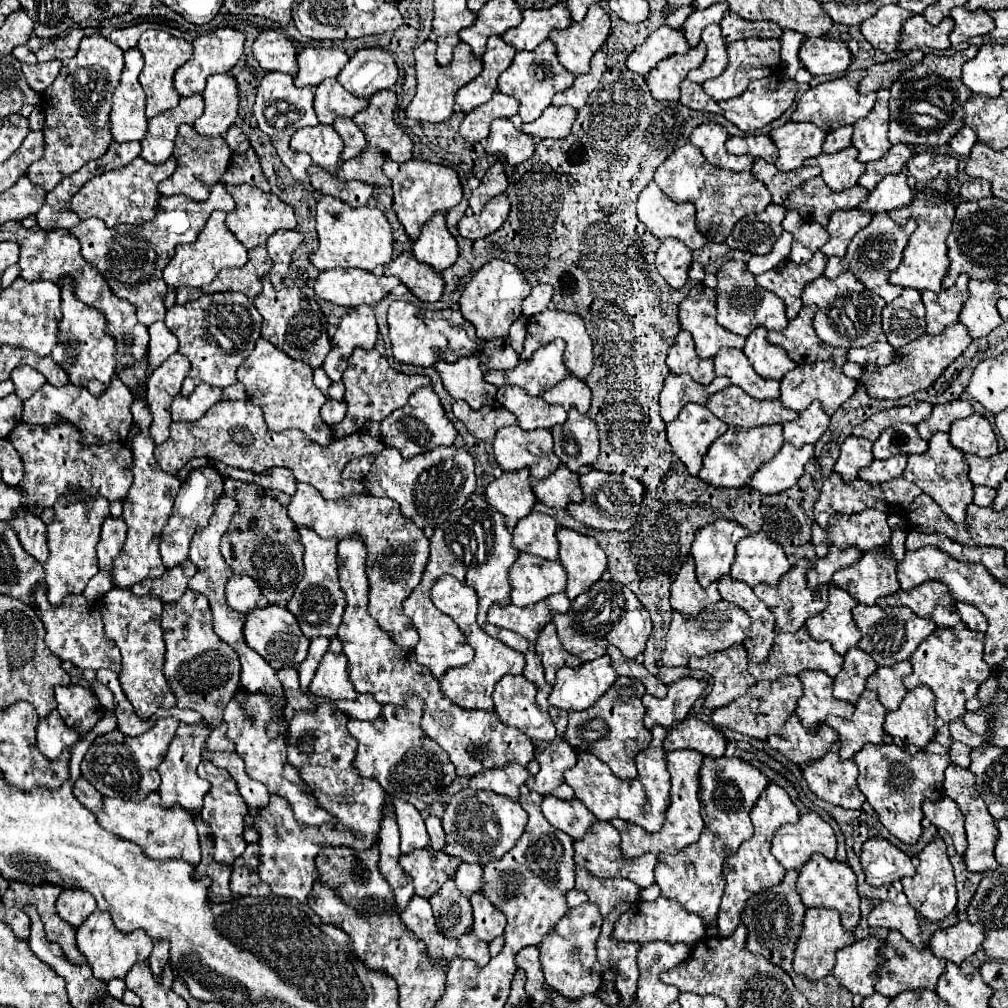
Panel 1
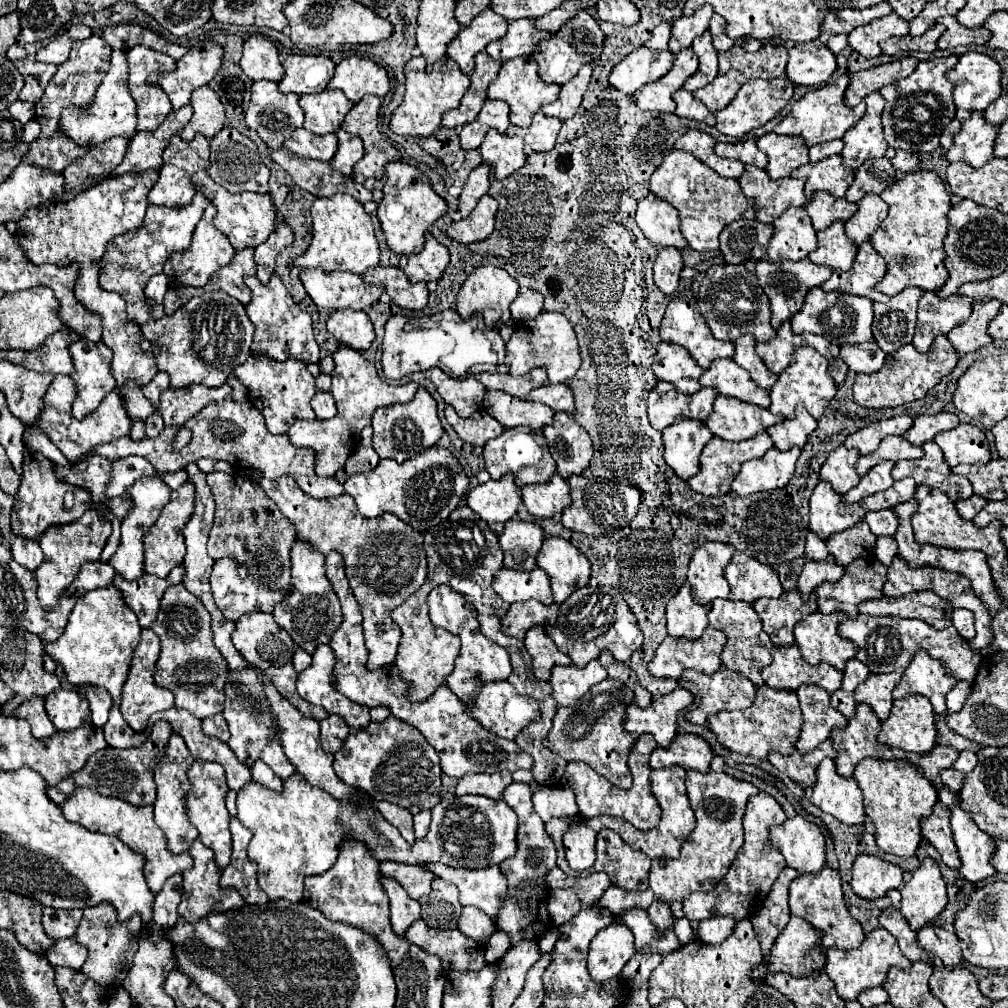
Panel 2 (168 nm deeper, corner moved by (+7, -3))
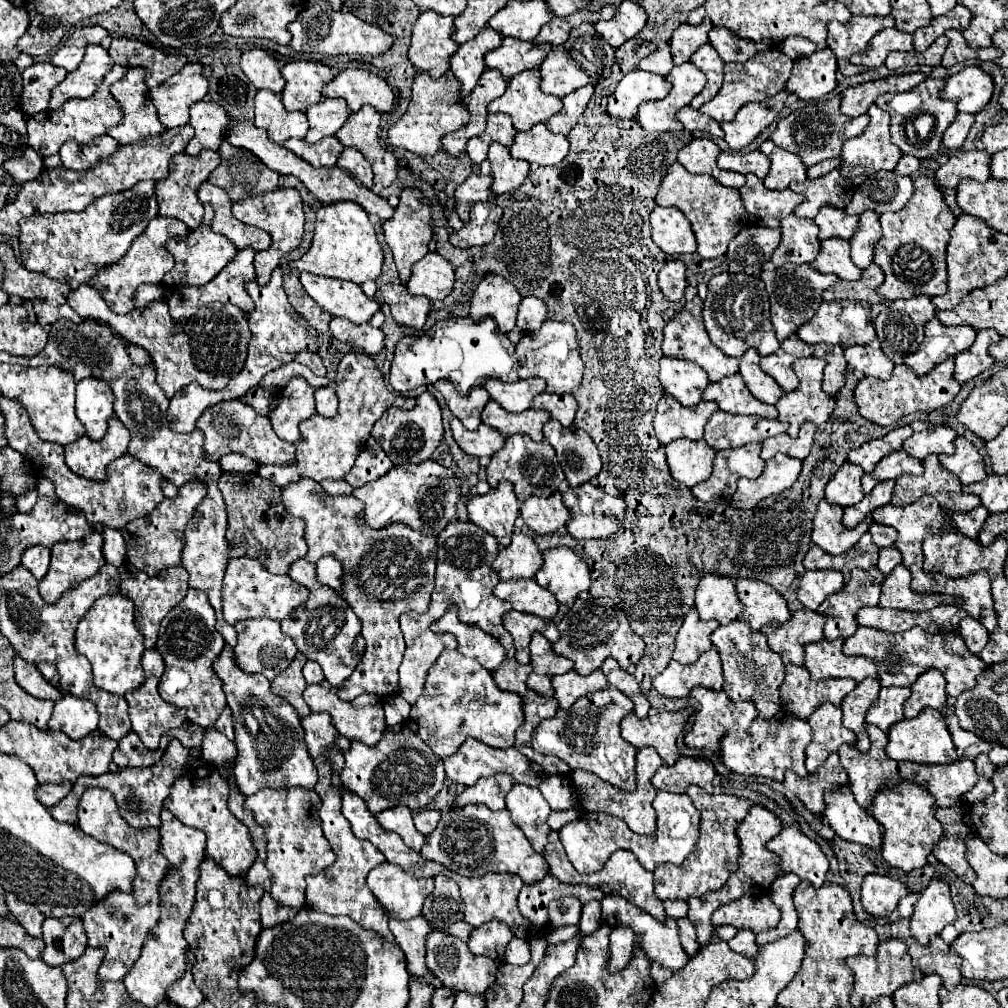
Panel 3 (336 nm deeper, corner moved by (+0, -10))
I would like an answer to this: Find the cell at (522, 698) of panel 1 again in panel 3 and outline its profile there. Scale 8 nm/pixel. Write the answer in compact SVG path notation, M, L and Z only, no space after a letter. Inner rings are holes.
M457 649L443 651L443 655L439 655L439 659L431 665L431 671L427 673L425 691L417 699L417 703L411 707L411 715L407 719L407 727L415 735L419 735L433 749L433 753L437 753L439 759L451 757L461 747L461 743L467 737L479 739L479 741L487 743L489 747L509 749L515 743L515 731L517 731L517 727L521 723L523 723L523 703L521 703L521 697L517 693L501 691L493 683L491 673L483 665L475 663L475 659L463 657Z

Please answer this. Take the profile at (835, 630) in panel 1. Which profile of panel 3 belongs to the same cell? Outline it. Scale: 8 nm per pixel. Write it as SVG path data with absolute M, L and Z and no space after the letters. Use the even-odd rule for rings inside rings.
M821 639L805 647L805 669L809 671L811 679L821 681L831 677L851 677L857 683L867 677L879 679L877 667L875 663L871 663L871 659L847 657L843 655L841 645L843 645L841 639L837 641Z

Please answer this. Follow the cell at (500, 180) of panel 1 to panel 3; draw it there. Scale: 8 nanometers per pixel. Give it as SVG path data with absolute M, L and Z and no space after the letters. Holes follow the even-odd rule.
M471 173L457 189L455 189L455 211L459 213L461 221L467 223L469 211L477 201L487 201L489 199L489 189L491 189L491 175L481 175L481 173Z

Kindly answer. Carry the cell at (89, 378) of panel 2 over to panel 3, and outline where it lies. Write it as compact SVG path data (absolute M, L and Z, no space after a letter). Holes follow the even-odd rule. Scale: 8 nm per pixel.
M89 377L77 383L77 417L85 425L89 439L99 441L107 433L107 423L113 417L113 391L109 383Z

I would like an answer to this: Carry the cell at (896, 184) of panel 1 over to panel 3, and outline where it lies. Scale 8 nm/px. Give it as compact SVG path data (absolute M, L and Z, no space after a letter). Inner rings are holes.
M865 211L859 215L857 229L853 237L849 239L851 243L851 259L859 269L867 269L873 261L873 249L875 243L881 239L881 225L879 225L879 215L873 211Z

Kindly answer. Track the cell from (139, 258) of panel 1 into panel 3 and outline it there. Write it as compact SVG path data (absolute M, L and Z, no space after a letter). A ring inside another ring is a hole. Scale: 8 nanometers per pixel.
M155 217L149 221L147 229L131 243L131 249L113 265L103 267L103 271L99 271L99 275L93 277L91 285L103 295L103 299L107 301L107 305L111 307L113 313L117 315L127 315L133 311L133 293L141 283L161 283L163 275L167 271L173 269L175 261L173 255L165 249L165 241L167 239L175 239L189 235L189 229L183 221L179 219L171 219L171 217Z

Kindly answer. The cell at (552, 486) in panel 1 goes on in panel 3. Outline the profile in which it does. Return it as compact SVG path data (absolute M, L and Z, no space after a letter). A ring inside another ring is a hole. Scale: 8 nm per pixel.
M555 493L551 497L525 499L519 509L519 515L523 523L539 535L555 533L563 529L569 521L569 511L561 501L561 493Z

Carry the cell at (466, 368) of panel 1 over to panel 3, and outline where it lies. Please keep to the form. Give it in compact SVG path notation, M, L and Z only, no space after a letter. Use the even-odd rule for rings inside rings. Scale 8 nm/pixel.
M437 381L435 389L439 389L447 401L449 411L471 431L475 431L481 423L481 411L489 401L489 393L483 387L475 387L469 395L459 395L451 381Z

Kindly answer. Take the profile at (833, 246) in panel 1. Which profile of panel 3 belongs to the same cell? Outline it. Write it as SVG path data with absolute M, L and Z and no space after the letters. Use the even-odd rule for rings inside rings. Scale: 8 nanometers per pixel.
M827 239L821 241L821 251L811 267L819 273L833 273L845 281L857 281L861 277L861 269L851 261L849 241L845 239Z

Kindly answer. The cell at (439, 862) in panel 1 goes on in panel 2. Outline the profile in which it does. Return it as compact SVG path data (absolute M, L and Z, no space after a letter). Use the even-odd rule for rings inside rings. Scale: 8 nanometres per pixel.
M382 862L380 872L384 872L384 876L396 878L414 900L420 900L422 896L426 896L430 892L432 880L436 878L434 872L430 872L422 864L408 866L408 864L398 864L398 862Z

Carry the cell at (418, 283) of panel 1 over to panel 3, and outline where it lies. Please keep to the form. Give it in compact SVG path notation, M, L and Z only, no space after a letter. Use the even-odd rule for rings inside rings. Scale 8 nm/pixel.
M403 283L383 285L377 289L375 297L389 305L397 325L415 325L413 329L421 329L431 311L431 301L427 297L411 295Z

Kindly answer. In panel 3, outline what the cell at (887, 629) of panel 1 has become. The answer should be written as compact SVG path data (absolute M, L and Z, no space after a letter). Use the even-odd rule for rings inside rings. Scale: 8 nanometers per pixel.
M857 627L855 635L845 639L843 653L849 657L853 657L853 655L871 657L871 661L879 669L879 681L885 687L891 687L891 685L909 687L927 669L939 669L947 679L949 697L957 697L963 691L971 689L975 685L975 677L987 667L977 655L973 655L965 647L965 641L957 633L931 635L931 633L923 631L921 627L913 627L905 633L883 633L883 631L871 629L871 627Z

